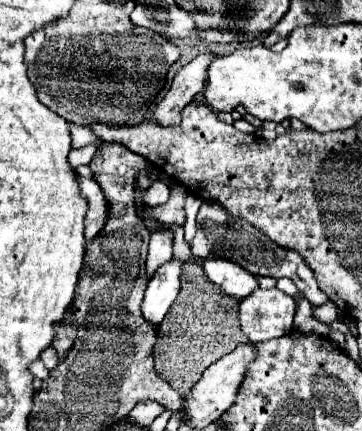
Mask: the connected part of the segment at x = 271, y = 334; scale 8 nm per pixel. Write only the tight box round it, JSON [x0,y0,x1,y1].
[239,288,295,342]

